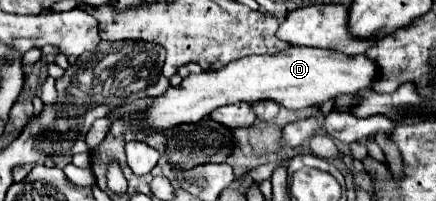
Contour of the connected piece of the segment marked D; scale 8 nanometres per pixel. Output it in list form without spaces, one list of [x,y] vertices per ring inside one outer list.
[[[292,46],[276,54],[240,58],[216,72],[190,74],[182,80],[178,88],[170,86],[164,96],[156,98],[144,114],[148,118],[148,126],[156,130],[166,130],[176,124],[204,120],[214,108],[238,102],[254,104],[260,100],[274,100],[290,110],[298,110],[310,104],[324,104],[338,94],[354,94],[358,90],[370,88],[376,74],[376,64],[372,60],[366,60],[364,54],[346,56],[322,48]]]

